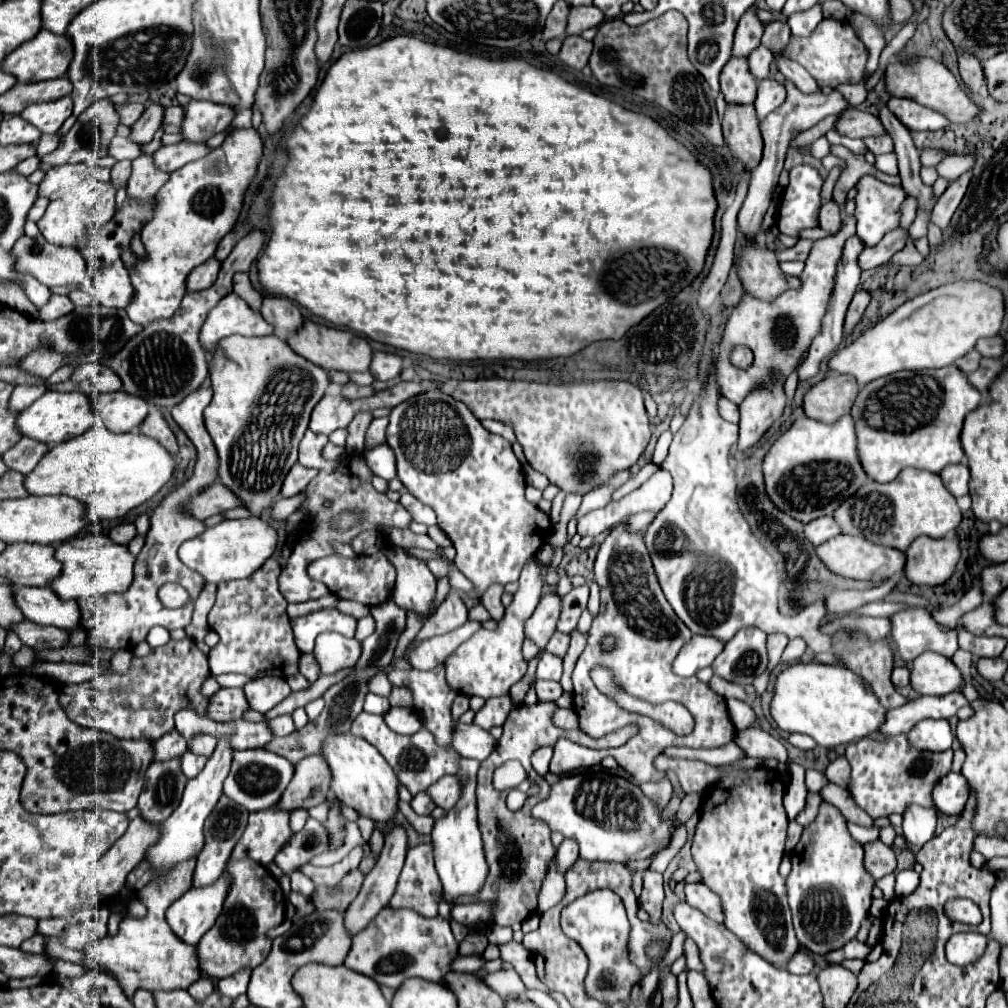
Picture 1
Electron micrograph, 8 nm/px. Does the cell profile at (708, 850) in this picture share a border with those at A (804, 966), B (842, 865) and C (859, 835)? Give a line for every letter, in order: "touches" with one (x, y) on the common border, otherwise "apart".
A: touches (789, 959)
B: touches (790, 912)
C: apart

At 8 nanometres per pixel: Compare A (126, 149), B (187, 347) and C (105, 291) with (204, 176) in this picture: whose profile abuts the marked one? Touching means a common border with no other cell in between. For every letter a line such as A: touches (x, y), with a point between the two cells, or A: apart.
A: apart
B: touches (169, 316)
C: touches (133, 290)

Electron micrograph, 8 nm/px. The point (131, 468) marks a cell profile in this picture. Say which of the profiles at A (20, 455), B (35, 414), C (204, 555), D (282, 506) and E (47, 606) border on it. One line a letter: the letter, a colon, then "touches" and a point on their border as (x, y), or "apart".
A: touches (37, 462)
B: touches (75, 436)
C: apart
D: apart
E: apart

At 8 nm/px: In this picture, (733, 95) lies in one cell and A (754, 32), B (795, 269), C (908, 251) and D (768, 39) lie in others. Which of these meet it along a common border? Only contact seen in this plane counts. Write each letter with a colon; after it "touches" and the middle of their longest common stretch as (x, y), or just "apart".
A: touches (740, 56)
B: apart
C: apart
D: apart

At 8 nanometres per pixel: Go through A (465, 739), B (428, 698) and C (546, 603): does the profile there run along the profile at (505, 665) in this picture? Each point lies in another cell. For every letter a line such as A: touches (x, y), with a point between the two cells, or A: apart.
A: touches (480, 727)
B: touches (446, 680)
C: touches (528, 617)

